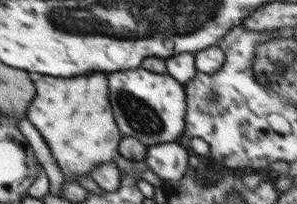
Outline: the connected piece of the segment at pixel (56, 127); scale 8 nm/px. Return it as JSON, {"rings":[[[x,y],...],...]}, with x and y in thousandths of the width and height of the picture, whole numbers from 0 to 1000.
{"rings":[[[320,358],[293,377],[145,377],[118,397],[125,475],[104,505],[88,574],[145,667],[209,828],[222,887],[259,887],[269,858],[300,858],[337,799],[384,789],[397,760],[397,711],[414,672],[367,505],[360,368]]]}

